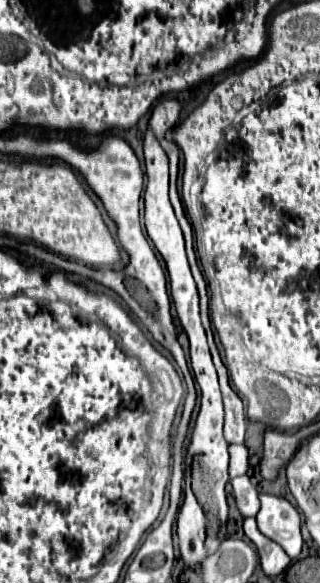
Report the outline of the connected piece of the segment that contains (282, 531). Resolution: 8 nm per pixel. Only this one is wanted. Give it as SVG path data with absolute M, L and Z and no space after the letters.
M259 494L261 510L257 514L259 530L277 542L291 560L297 560L301 554L304 540L301 533L301 514L287 500L271 494Z

